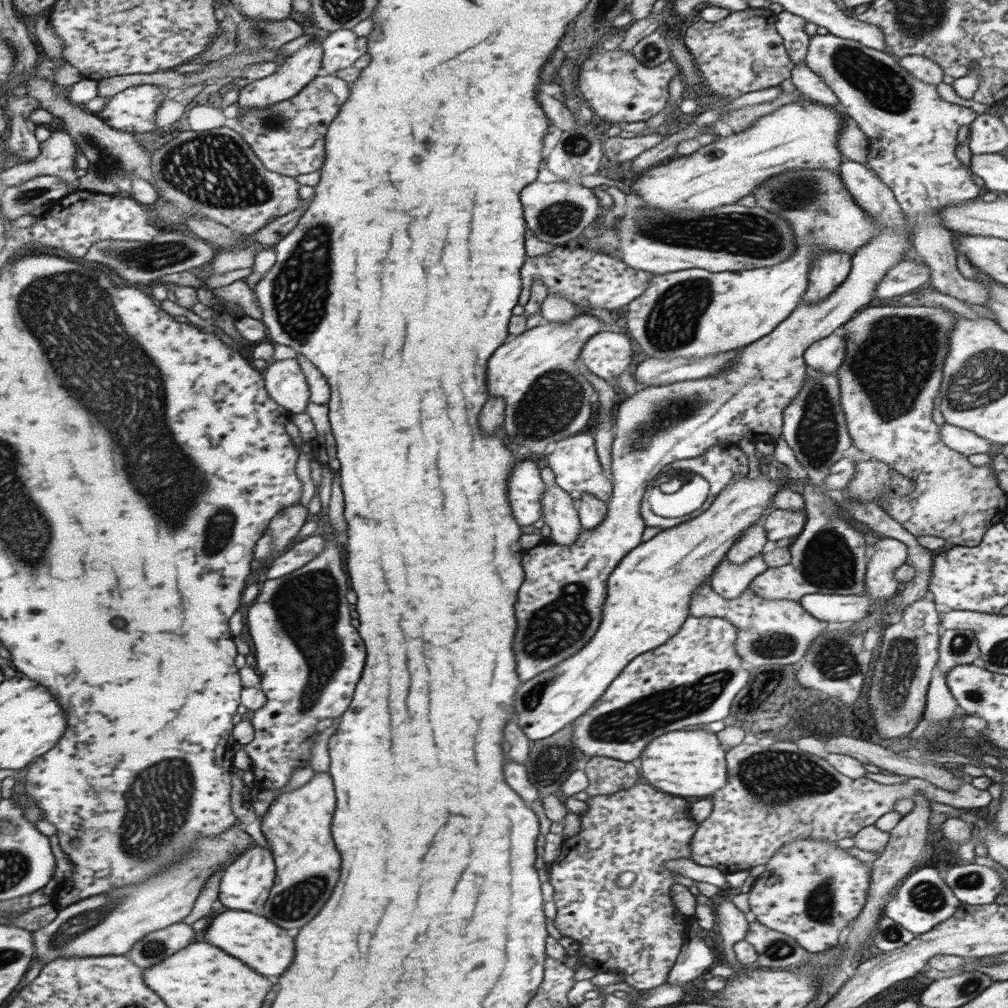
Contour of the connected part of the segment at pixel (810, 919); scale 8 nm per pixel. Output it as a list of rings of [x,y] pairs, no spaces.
[[[796,838],[777,850],[764,866],[765,869],[755,877],[747,892],[752,914],[763,926],[793,938],[808,953],[821,952],[836,945],[841,929],[861,912],[865,904],[870,865],[855,859],[845,849],[837,847],[835,842]]]

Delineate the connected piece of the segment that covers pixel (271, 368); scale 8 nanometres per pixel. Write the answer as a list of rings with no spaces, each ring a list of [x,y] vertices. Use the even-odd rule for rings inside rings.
[[[295,358],[276,360],[261,371],[265,390],[273,402],[299,414],[308,403],[308,386]]]

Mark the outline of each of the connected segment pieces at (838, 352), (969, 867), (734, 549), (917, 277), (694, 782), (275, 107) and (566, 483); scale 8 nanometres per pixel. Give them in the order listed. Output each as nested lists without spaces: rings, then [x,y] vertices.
[[[835,331],[810,344],[802,352],[802,359],[809,368],[821,372],[836,372],[838,366],[843,362],[844,338],[842,333]]]
[[[974,862],[950,867],[943,880],[958,901],[973,906],[993,903],[1003,890],[997,871]]]
[[[761,517],[757,523],[747,528],[747,531],[735,541],[725,553],[725,559],[733,565],[747,563],[751,557],[759,555],[763,546],[767,543],[765,539],[765,529],[763,529],[764,517]]]
[[[915,259],[899,261],[890,268],[873,291],[875,298],[903,297],[930,280],[930,268]]]
[[[672,730],[660,734],[649,741],[639,754],[639,772],[641,779],[655,786],[661,792],[673,796],[701,796],[708,798],[715,790],[719,790],[727,779],[726,762],[723,749],[715,740],[715,734],[701,732],[701,730]]]
[[[334,75],[317,76],[287,100],[238,113],[241,138],[267,170],[288,177],[317,171],[325,160],[325,131],[348,94],[347,82]]]
[[[575,433],[569,437],[558,440],[555,449],[548,455],[547,466],[553,471],[554,483],[563,492],[569,494],[571,500],[576,502],[583,494],[595,495],[599,500],[605,501],[609,498],[612,483],[605,476],[601,463],[598,461],[594,440],[588,433]]]

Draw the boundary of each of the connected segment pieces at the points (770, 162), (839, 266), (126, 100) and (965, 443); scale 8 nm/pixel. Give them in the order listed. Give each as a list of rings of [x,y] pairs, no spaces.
[[[795,99],[758,117],[748,128],[729,136],[714,136],[689,156],[675,156],[644,170],[629,183],[640,206],[677,212],[711,210],[751,196],[764,181],[786,170],[835,169],[843,157],[837,150],[842,116],[833,107]]]
[[[821,251],[808,264],[807,289],[803,301],[816,303],[829,296],[845,280],[850,271],[850,256],[837,251]]]
[[[131,86],[109,97],[97,116],[118,131],[151,132],[155,128],[155,111],[164,95],[157,86]]]
[[[949,423],[938,426],[940,441],[951,450],[963,454],[988,454],[992,455],[997,448],[987,442],[984,438],[973,434],[970,430],[965,430]]]

